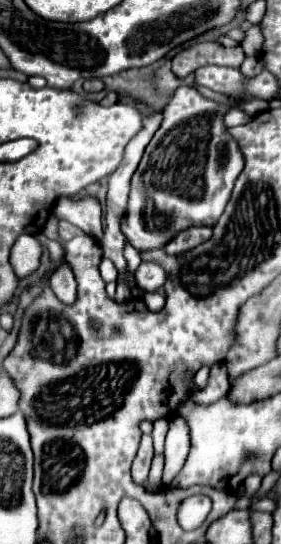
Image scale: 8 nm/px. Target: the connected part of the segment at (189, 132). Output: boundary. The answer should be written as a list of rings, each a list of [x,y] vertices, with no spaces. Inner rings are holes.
[[[179,86],[173,90],[163,108],[163,124],[145,148],[145,154],[131,178],[131,192],[127,212],[123,214],[121,228],[129,244],[137,250],[153,250],[167,244],[177,232],[189,226],[213,226],[223,214],[233,184],[243,170],[243,156],[235,140],[225,132],[223,114],[227,106],[203,98],[193,86]]]

